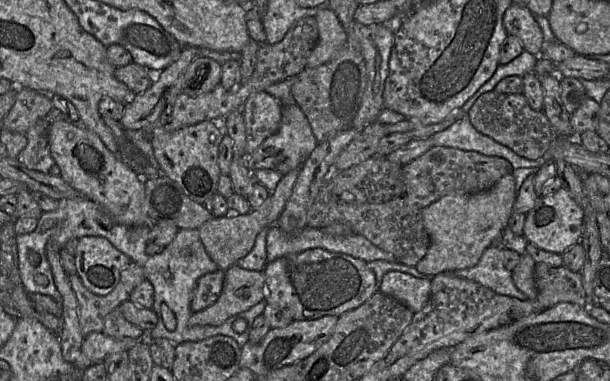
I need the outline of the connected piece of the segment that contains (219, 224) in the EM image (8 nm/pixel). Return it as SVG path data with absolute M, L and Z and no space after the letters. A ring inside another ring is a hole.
M301 166L284 175L274 192L271 193L260 208L252 210L248 214L231 213L221 217L213 216L197 229L207 254L220 270L226 271L247 255L252 250L257 235L263 229L268 229L277 222L287 200L292 194L292 189L300 171Z

